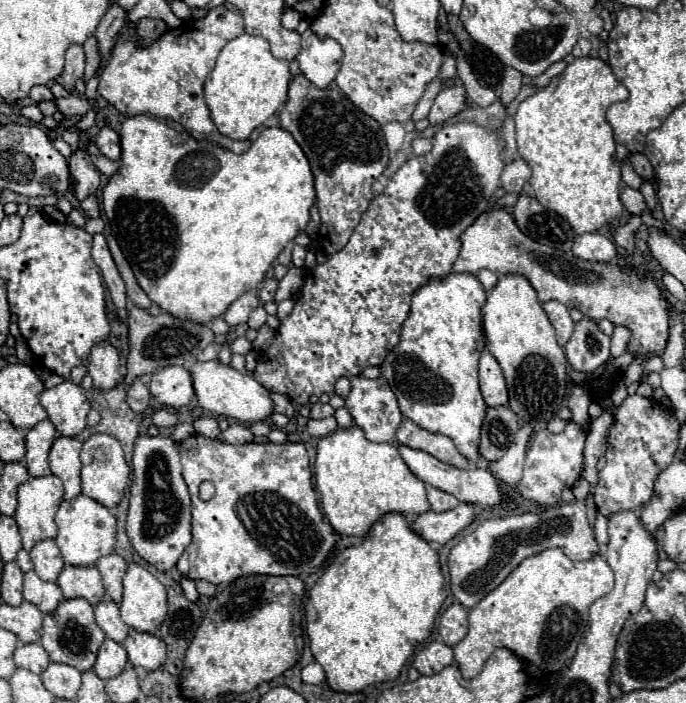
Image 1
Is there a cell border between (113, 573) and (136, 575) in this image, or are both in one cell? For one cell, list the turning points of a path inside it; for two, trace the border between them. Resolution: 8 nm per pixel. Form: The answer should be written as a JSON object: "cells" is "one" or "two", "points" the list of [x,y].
{"cells":"two","points":[[120,607],[123,599],[123,580],[128,568],[128,564]]}

